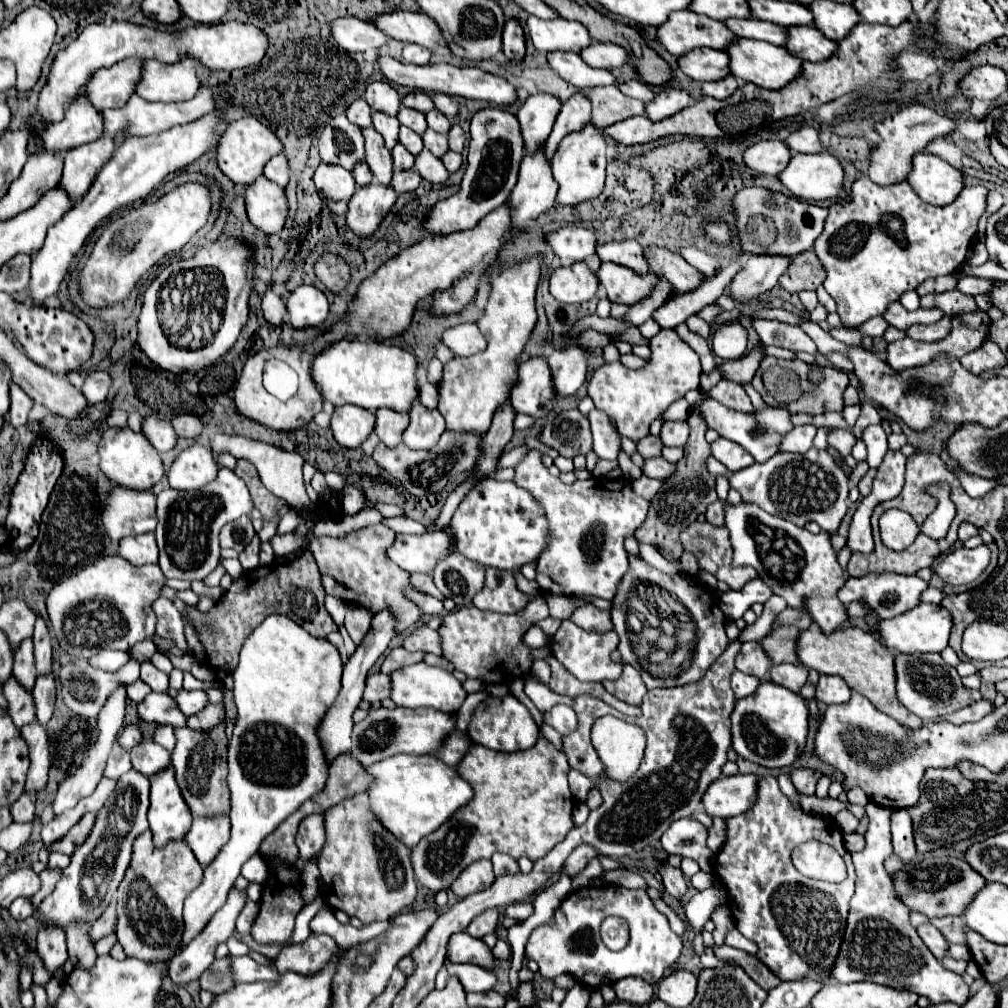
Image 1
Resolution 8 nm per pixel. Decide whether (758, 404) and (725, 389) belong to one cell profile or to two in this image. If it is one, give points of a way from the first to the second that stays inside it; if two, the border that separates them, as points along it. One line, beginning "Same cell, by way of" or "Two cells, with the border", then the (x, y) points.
Two cells, with the border (742, 385), (745, 389), (745, 392), (747, 393), (747, 396), (749, 396), (753, 408), (755, 410)

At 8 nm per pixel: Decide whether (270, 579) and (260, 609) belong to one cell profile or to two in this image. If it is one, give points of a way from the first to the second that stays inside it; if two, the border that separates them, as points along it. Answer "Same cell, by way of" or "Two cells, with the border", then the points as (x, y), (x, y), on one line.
Same cell, by way of (266, 602)

